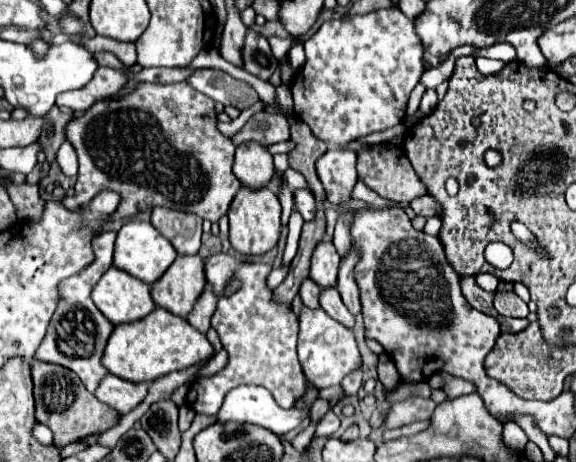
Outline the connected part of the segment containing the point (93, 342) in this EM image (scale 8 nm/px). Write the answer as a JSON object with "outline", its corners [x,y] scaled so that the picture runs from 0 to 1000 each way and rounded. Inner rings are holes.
{"outline":[[[182,500],[179,509],[165,509],[158,530],[161,530],[161,548],[165,561],[158,574],[151,574],[151,582],[141,582],[134,595],[116,600],[102,613],[102,665],[95,669],[89,699],[82,708],[82,725],[75,729],[61,777],[68,781],[82,781],[82,786],[102,786],[116,799],[123,799],[127,807],[137,812],[137,820],[148,829],[148,838],[161,851],[172,833],[172,825],[186,812],[186,799],[175,786],[186,734],[196,721],[196,703],[193,695],[186,695],[186,686],[179,686],[179,677],[172,677],[172,669],[165,669],[161,652],[158,652],[158,626],[165,621],[165,613],[172,608],[172,600],[196,574],[196,526],[200,526],[200,504],[196,500]]]}

